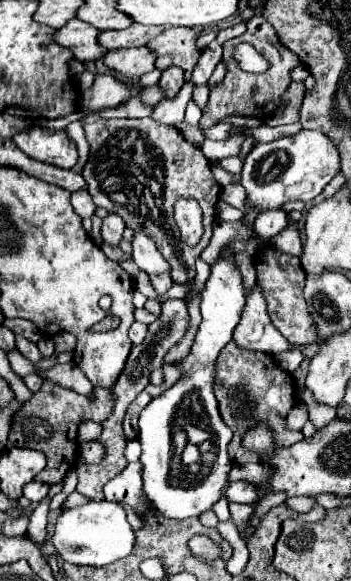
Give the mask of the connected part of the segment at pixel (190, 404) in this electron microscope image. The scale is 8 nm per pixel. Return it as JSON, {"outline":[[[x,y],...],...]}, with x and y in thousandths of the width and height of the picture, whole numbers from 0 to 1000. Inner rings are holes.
{"outline":[[[641,423],[630,430],[624,448],[601,458],[601,475],[573,503],[573,540],[578,554],[556,578],[556,592],[538,613],[521,620],[521,647],[516,654],[470,671],[453,685],[413,699],[396,716],[396,761],[407,771],[402,799],[407,799],[407,847],[425,864],[459,881],[470,892],[527,895],[527,892],[567,892],[578,881],[601,878],[607,867],[641,850],[652,836],[652,809],[658,792],[647,785],[647,764],[658,761],[658,740],[624,716],[618,688],[607,678],[607,647],[613,647],[613,620],[618,606],[664,582],[664,565],[687,547],[687,530],[698,530],[698,506],[681,461],[664,451],[664,434]],[[544,716],[584,716],[584,730],[601,730],[601,775],[578,775],[573,812],[533,816],[521,799],[504,799],[493,747],[516,740],[510,723],[544,723]]]}

